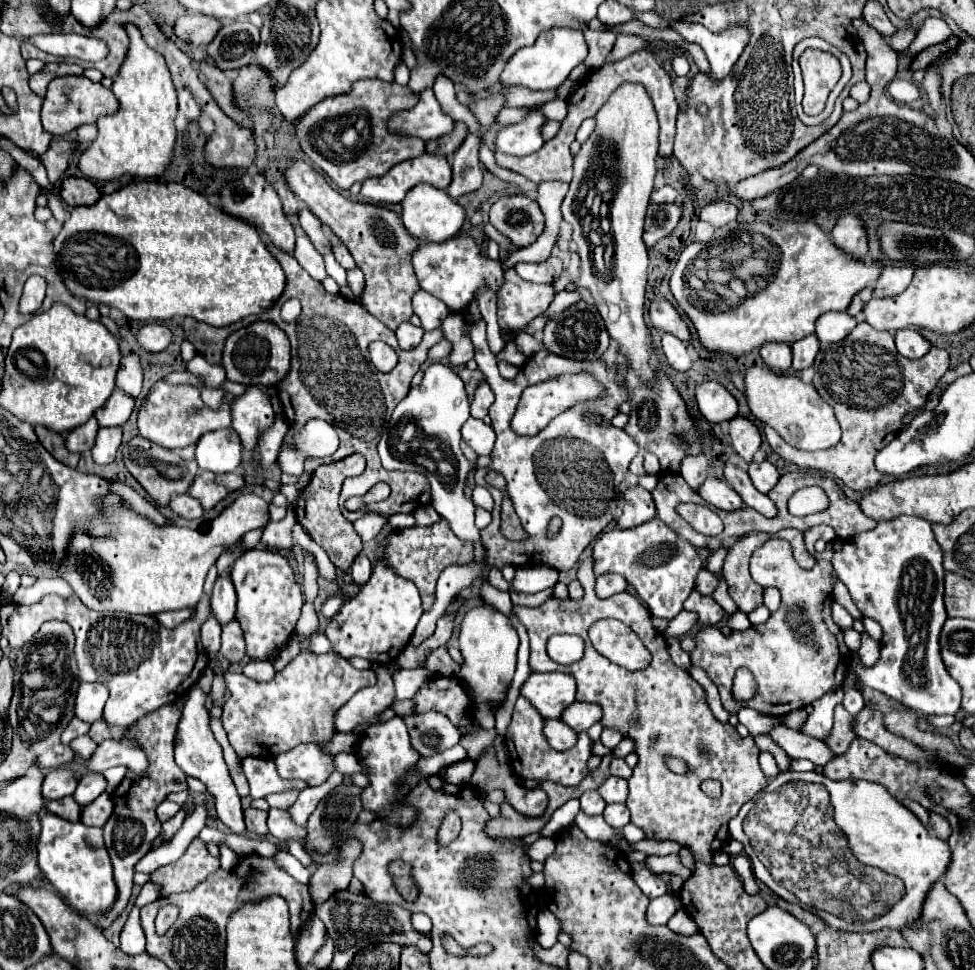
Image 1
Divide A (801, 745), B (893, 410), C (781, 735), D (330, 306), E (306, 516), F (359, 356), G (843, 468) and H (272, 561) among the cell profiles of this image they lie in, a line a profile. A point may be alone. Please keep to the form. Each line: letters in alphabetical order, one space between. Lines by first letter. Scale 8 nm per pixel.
A C
B G
D F
E
H

